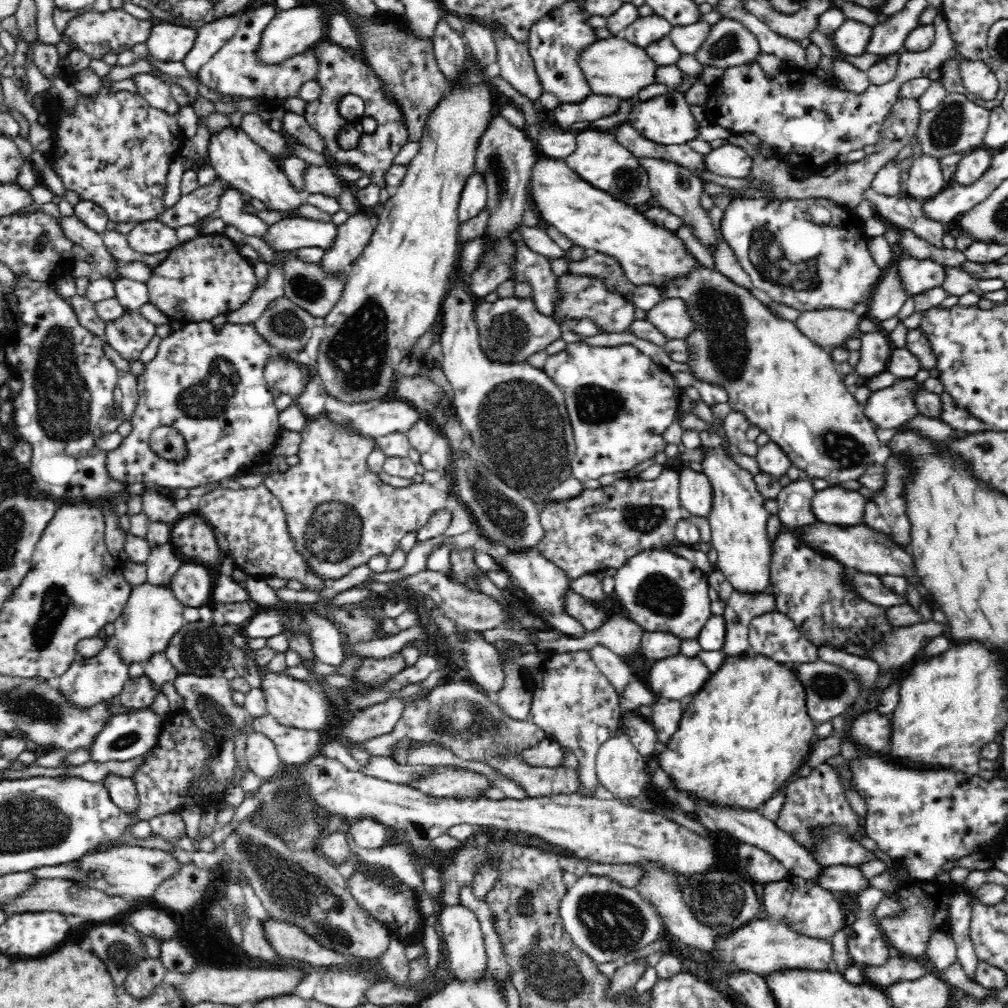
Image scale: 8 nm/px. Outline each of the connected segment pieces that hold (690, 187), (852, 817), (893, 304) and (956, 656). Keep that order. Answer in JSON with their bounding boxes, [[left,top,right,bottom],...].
[[637,157,716,248],[775,763,860,845],[867,262,908,321],[887,644,1006,775]]

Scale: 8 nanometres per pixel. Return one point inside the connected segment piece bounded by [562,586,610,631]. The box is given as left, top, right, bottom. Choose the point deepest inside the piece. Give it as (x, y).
(592, 617)

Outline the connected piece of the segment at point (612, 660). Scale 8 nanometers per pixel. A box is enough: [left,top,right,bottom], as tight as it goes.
[589,644,634,694]

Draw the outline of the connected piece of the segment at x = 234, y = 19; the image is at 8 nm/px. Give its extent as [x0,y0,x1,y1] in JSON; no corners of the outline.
[181,15,240,74]

